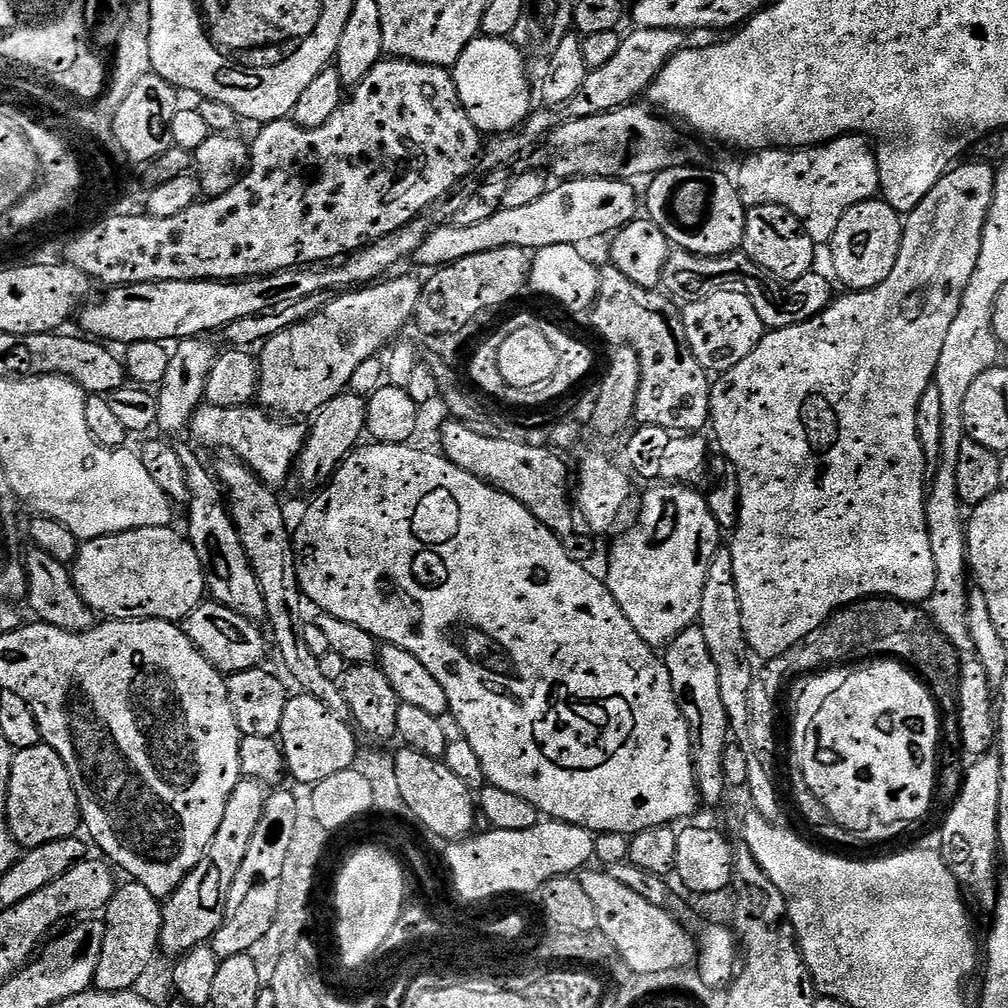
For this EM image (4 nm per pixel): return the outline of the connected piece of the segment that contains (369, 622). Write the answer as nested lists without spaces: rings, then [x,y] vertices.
[[[368,442],[368,445],[366,444],[357,447],[344,459],[343,464],[337,468],[336,473],[328,481],[323,491],[317,495],[321,496],[305,510],[304,517],[300,520],[298,567],[300,569],[301,593],[307,599],[309,596],[321,608],[319,610],[321,613],[338,618],[342,622],[350,622],[354,626],[362,626],[362,630],[366,630],[371,636],[376,637],[377,641],[384,644],[393,644],[402,650],[413,652],[418,658],[418,662],[422,662],[422,666],[426,666],[426,670],[430,670],[430,674],[434,674],[438,686],[442,686],[442,690],[446,690],[448,711],[451,719],[456,719],[457,726],[464,731],[461,732],[462,739],[470,742],[470,746],[474,746],[474,750],[478,754],[478,762],[482,762],[485,781],[488,784],[493,784],[502,790],[506,790],[509,794],[518,794],[518,798],[526,798],[526,802],[530,802],[530,806],[538,809],[541,817],[550,820],[561,820],[574,826],[582,826],[593,834],[613,832],[616,836],[624,836],[623,838],[631,838],[642,830],[672,826],[677,823],[675,820],[686,819],[695,810],[696,804],[699,805],[701,803],[700,790],[696,786],[696,768],[692,764],[692,743],[690,742],[688,723],[676,701],[668,667],[665,666],[663,659],[657,655],[651,646],[646,642],[642,642],[642,638],[638,638],[638,630],[634,630],[634,626],[630,626],[626,614],[622,614],[618,602],[610,594],[607,583],[601,577],[599,580],[598,577],[591,576],[584,569],[587,567],[560,543],[559,538],[546,525],[538,522],[538,518],[534,518],[534,514],[530,514],[530,510],[526,506],[522,506],[522,502],[518,502],[510,494],[493,488],[486,481],[474,478],[474,474],[454,466],[454,462],[450,462],[439,451],[427,452],[424,448],[412,448],[413,445],[411,443],[377,444],[375,442]]]

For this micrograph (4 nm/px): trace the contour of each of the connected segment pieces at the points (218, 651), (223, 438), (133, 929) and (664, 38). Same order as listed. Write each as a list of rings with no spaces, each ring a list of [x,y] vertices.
[[[205,602],[199,604],[191,612],[182,627],[194,646],[222,674],[231,674],[261,667],[264,661],[264,636],[260,633],[261,625],[254,620],[248,620],[242,614],[230,610],[224,604]]]
[[[203,403],[197,408],[196,413],[192,415],[192,423],[190,432],[193,432],[198,439],[204,444],[209,444],[212,448],[225,448],[225,453],[231,454],[236,459],[241,460],[258,479],[264,481],[269,486],[277,486],[289,475],[294,472],[294,465],[304,449],[304,441],[306,439],[306,428],[300,422],[292,422],[296,424],[279,424],[276,420],[271,420],[264,412],[265,409],[260,406],[245,406],[242,408],[223,408],[222,406],[214,406],[210,403]]]
[[[124,882],[112,895],[112,900],[103,913],[104,941],[102,954],[98,958],[95,991],[98,992],[130,992],[142,974],[149,974],[152,959],[160,948],[162,934],[161,901],[146,890],[146,886],[135,882]]]
[[[636,28],[629,36],[625,35],[618,46],[618,54],[606,62],[606,66],[598,66],[591,69],[586,79],[575,85],[576,93],[568,100],[568,105],[562,114],[564,120],[577,120],[578,118],[590,118],[594,114],[612,112],[616,108],[623,108],[631,104],[637,98],[643,97],[648,89],[656,81],[656,75],[670,62],[674,54],[678,54],[686,46],[685,33],[679,28]]]

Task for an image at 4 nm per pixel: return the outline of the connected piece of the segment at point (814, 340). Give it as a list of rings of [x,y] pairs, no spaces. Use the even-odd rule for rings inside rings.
[[[960,162],[945,172],[943,178],[918,202],[913,212],[903,221],[904,237],[900,243],[900,257],[890,270],[890,278],[867,290],[852,290],[848,296],[837,295],[828,309],[801,324],[769,331],[758,346],[738,366],[717,375],[712,386],[711,431],[716,431],[719,451],[740,473],[740,523],[734,529],[736,537],[730,541],[734,562],[734,582],[738,582],[738,602],[742,602],[742,626],[746,630],[748,646],[757,657],[772,660],[790,650],[806,634],[818,630],[832,613],[865,598],[891,598],[906,604],[923,605],[934,594],[936,567],[934,550],[930,546],[928,519],[926,518],[926,476],[924,480],[924,447],[918,438],[916,415],[922,394],[934,383],[938,358],[946,342],[946,333],[962,306],[962,294],[982,250],[982,234],[988,211],[994,198],[996,168],[988,162]]]

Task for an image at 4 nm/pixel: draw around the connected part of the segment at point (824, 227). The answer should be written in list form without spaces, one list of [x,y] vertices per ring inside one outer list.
[[[845,134],[836,137],[834,140],[828,141],[827,144],[817,144],[810,148],[766,148],[763,151],[756,150],[751,153],[752,156],[744,165],[740,168],[740,173],[735,173],[734,183],[738,194],[742,198],[745,209],[753,208],[754,206],[766,206],[767,204],[773,204],[774,206],[782,206],[786,210],[790,210],[796,215],[800,221],[804,224],[804,229],[810,234],[812,241],[818,246],[828,246],[832,243],[832,235],[834,230],[838,230],[838,222],[842,222],[842,214],[846,214],[846,210],[850,210],[854,206],[858,206],[862,202],[873,199],[877,195],[876,192],[882,187],[882,181],[880,178],[880,162],[877,153],[872,153],[872,148],[867,144],[869,141],[860,134]]]

